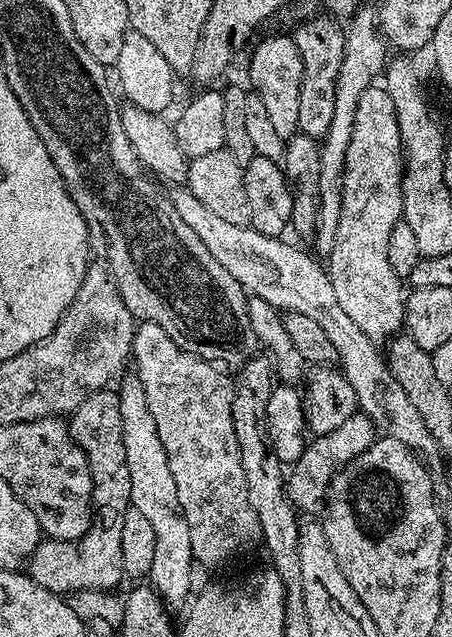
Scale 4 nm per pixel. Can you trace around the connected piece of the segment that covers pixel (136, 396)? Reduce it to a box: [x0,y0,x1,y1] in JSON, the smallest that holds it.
[116,373,196,612]

